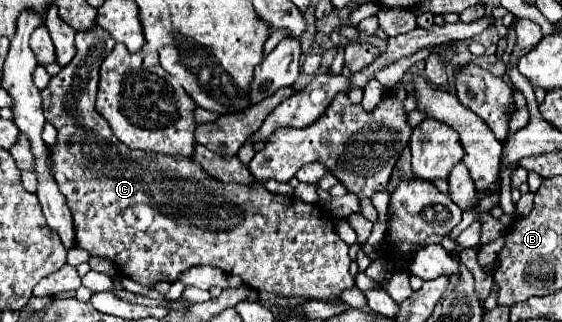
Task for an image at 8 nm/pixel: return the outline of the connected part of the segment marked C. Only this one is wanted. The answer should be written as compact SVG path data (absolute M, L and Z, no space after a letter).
M95 25L89 31L79 31L75 45L75 59L51 77L41 95L45 119L59 133L53 147L53 173L73 213L77 247L85 249L89 255L113 261L123 277L149 289L161 281L175 283L183 271L199 265L211 265L223 269L227 275L239 275L245 285L255 291L327 303L339 303L337 295L355 287L355 279L349 275L349 247L335 233L335 221L321 205L305 203L299 197L269 193L265 187L239 183L225 183L223 199L223 183L209 177L193 157L127 149L113 135L109 123L95 111L99 67L115 41L103 27Z

